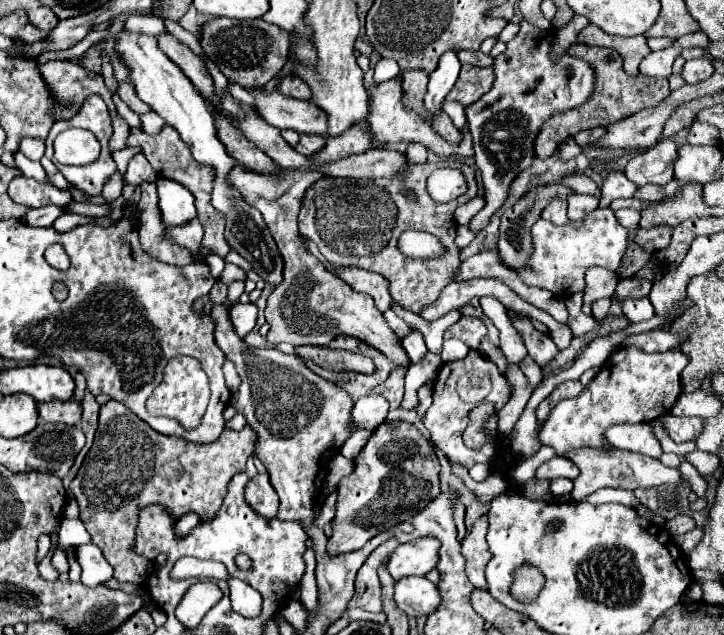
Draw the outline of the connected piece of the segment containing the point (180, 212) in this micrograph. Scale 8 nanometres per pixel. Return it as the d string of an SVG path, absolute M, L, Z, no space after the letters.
M159 178L157 180L157 194L159 194L161 220L167 228L185 226L193 218L197 218L195 204L193 204L195 200L185 186L181 186L173 180L167 180L167 178Z

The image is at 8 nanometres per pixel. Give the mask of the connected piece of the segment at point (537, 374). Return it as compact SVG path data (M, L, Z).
M529 355L524 358L520 364L520 368L527 377L529 385L534 390L543 380L541 368L533 361Z

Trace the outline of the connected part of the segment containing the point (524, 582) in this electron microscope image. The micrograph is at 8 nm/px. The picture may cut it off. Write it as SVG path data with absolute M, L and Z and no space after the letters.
M523 564L513 572L513 584L511 584L511 596L519 602L533 602L537 594L541 592L545 580L539 568L531 564Z

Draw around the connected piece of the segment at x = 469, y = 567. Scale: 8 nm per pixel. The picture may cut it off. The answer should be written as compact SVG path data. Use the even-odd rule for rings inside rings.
M481 516L473 524L473 528L465 536L465 540L461 542L461 552L467 558L465 574L475 584L475 588L485 588L485 564L493 558L493 554L489 552L489 546L487 546L487 540L485 540L487 528L489 528L487 516Z

